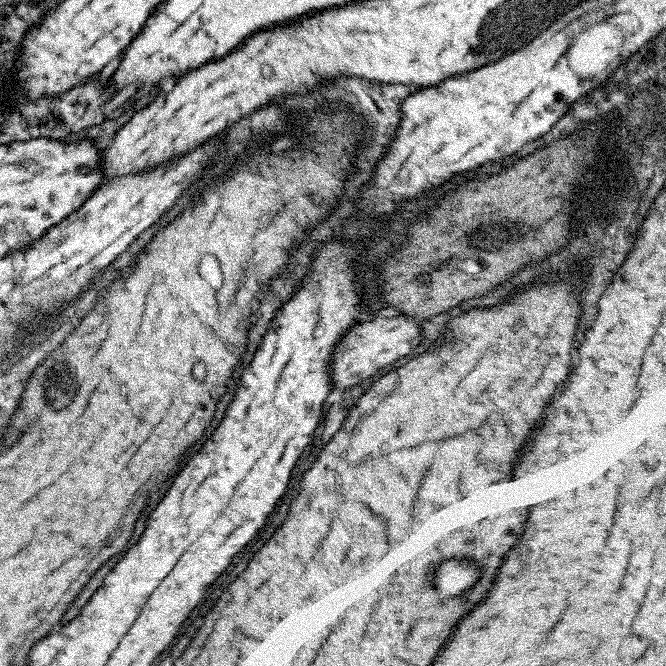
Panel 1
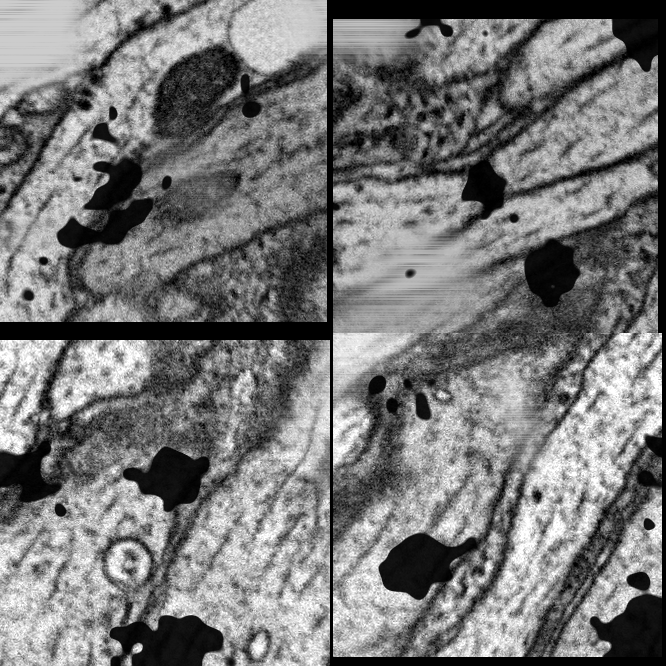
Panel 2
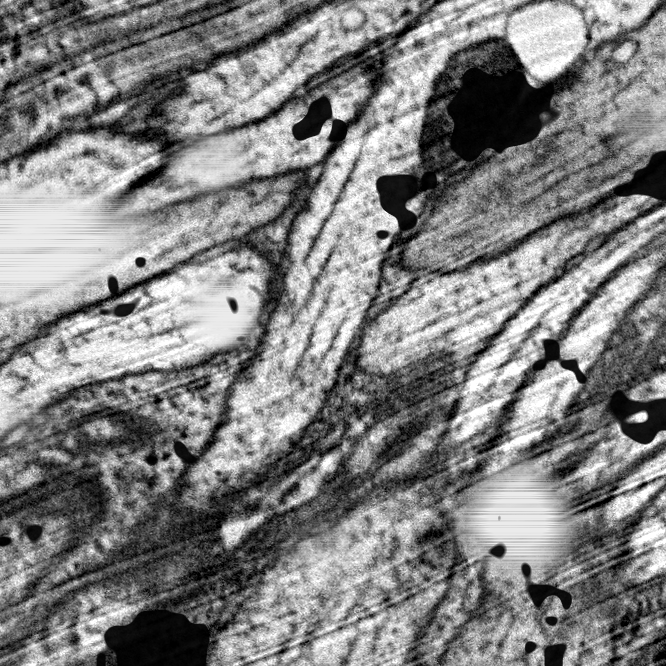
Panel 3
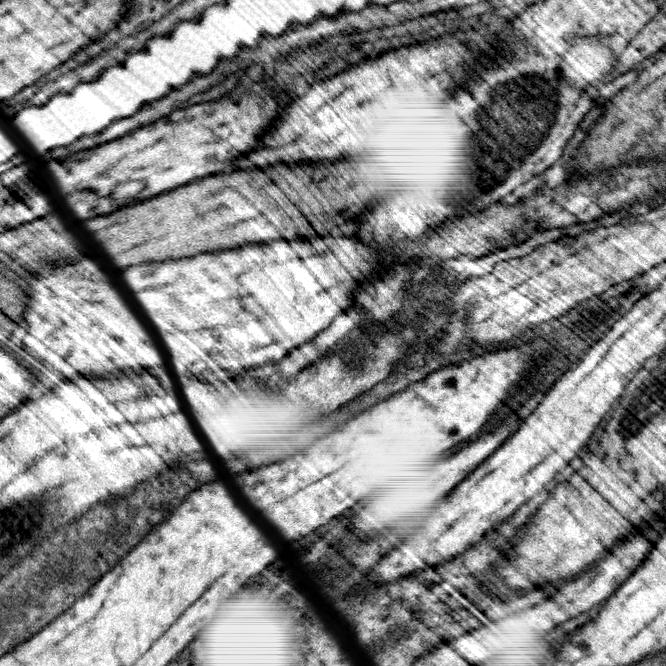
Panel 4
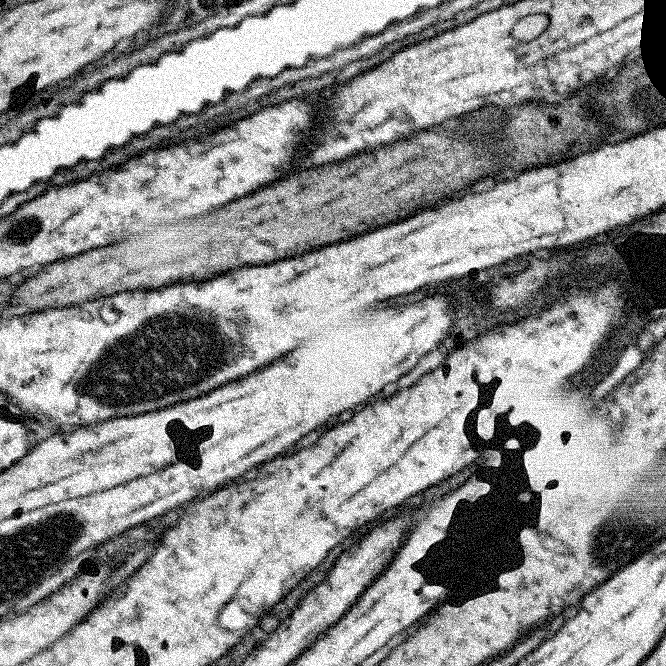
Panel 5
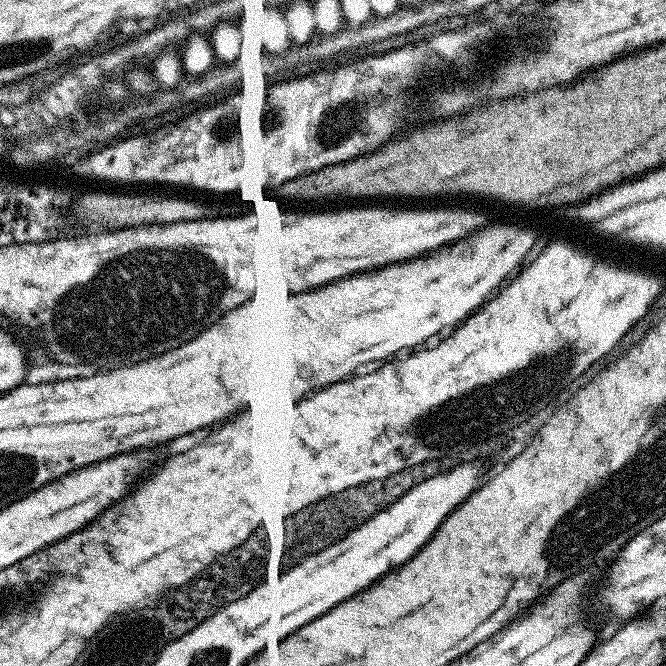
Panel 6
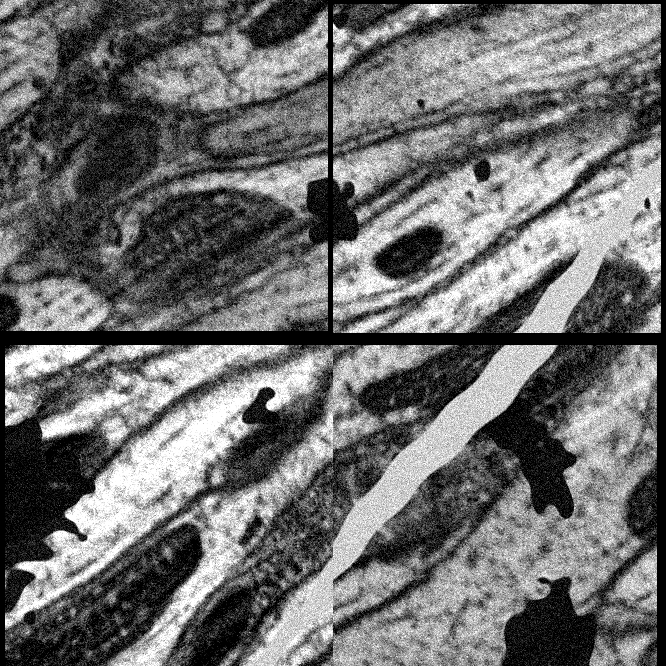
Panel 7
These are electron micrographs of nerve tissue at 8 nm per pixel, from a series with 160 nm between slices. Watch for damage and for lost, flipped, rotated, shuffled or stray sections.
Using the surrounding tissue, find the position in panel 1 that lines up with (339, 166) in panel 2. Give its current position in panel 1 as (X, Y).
(19, 129)

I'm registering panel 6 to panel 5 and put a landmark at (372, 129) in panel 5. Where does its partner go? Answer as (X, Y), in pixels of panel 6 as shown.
(375, 140)

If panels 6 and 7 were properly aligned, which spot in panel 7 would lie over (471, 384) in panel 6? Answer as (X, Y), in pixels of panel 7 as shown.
(491, 324)

